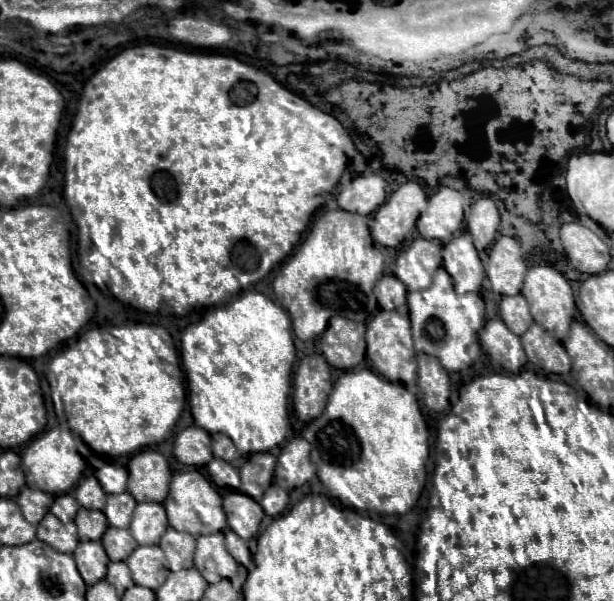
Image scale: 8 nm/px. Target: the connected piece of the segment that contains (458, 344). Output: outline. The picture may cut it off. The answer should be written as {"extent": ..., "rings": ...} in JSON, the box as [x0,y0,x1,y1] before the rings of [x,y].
{"extent":[407,267,485,373],"rings":[[[439,267],[433,277],[433,285],[429,289],[409,293],[407,303],[415,351],[437,357],[449,373],[463,371],[473,365],[473,361],[481,355],[477,331],[485,323],[485,303],[479,293],[457,295],[453,291],[453,279],[449,279],[445,269]]]}

